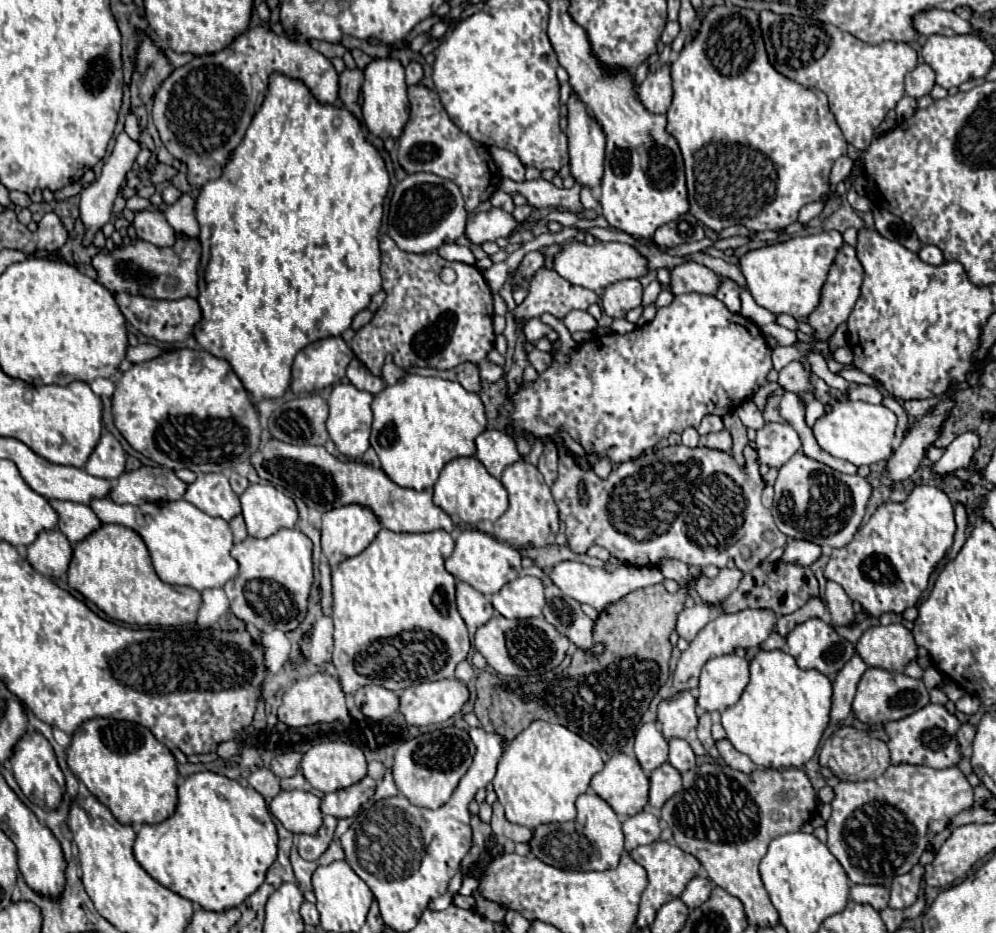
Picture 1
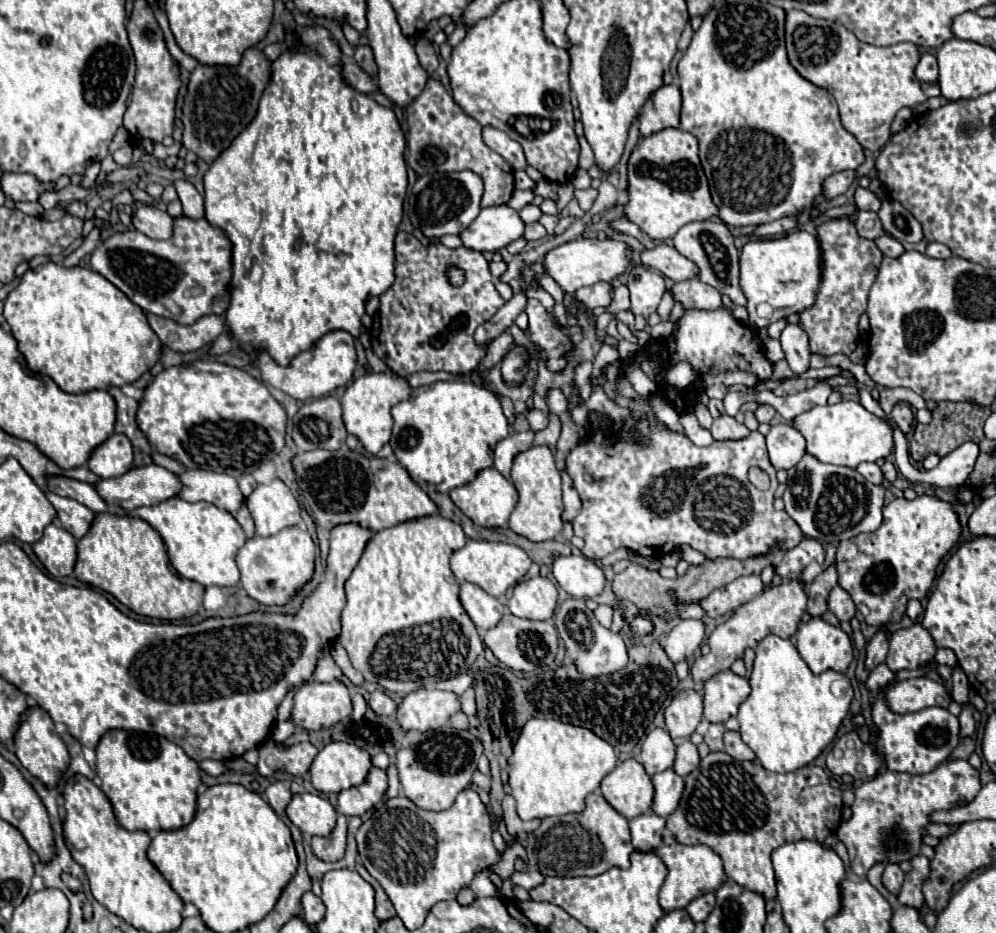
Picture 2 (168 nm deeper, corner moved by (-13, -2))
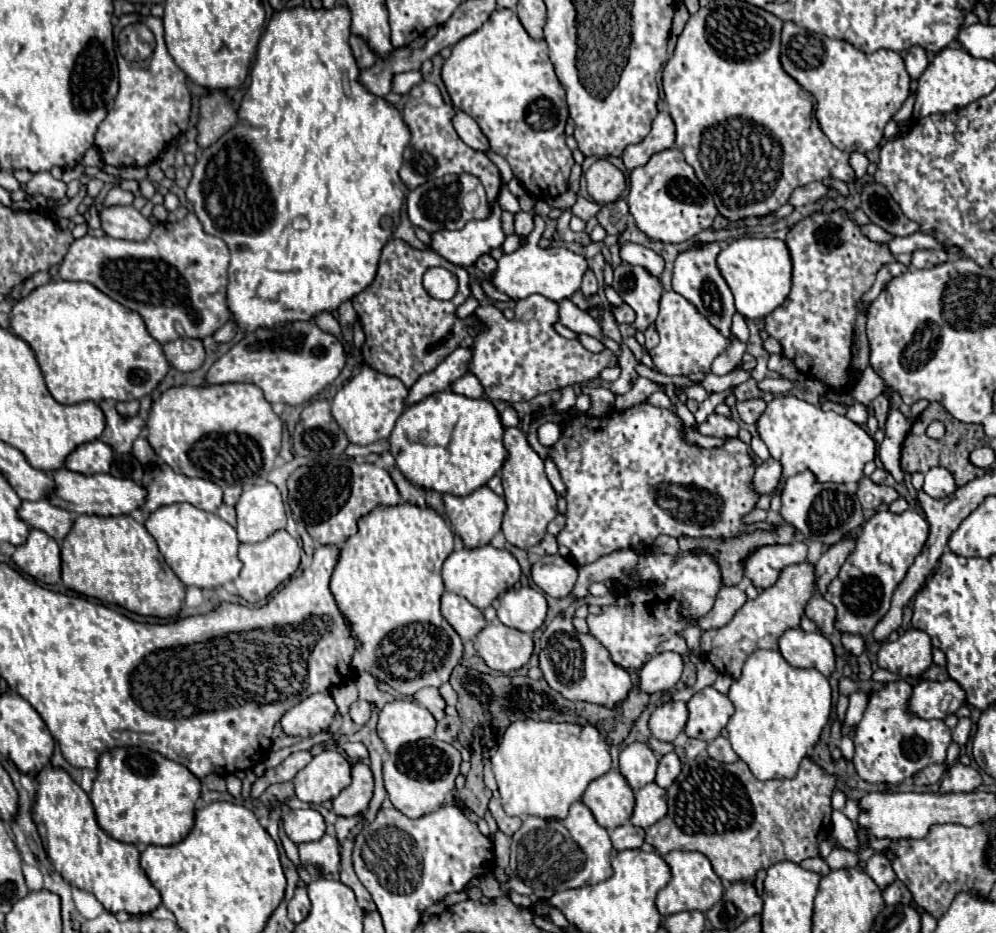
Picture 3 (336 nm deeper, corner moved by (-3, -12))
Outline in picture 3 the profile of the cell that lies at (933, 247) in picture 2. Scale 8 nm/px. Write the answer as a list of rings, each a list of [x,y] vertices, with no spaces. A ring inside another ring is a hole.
[[[915,250],[911,266],[913,268],[931,268],[937,264],[943,264],[949,260],[949,254],[945,250]]]

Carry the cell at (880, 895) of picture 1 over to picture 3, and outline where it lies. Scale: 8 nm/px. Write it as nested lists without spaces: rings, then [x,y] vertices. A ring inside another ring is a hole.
[[[875,854],[867,860],[867,866],[865,866],[865,872],[871,876],[871,880],[879,886],[879,890],[885,890],[889,884],[893,884],[895,880],[895,872],[891,868],[891,862],[881,856],[881,854]]]

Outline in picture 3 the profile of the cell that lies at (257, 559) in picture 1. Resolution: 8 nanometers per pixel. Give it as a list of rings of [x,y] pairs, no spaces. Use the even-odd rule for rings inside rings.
[[[287,530],[275,532],[269,536],[269,540],[263,540],[261,544],[241,544],[239,546],[239,560],[243,562],[243,568],[235,580],[237,594],[245,598],[247,602],[255,604],[265,600],[279,584],[289,580],[289,576],[299,568],[301,562],[301,548],[297,540],[287,534]]]

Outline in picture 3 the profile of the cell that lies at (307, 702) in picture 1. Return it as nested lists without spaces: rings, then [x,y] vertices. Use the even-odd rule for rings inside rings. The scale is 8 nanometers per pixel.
[[[311,694],[297,706],[289,708],[281,718],[281,728],[287,736],[313,736],[327,730],[337,716],[337,706],[329,694]]]

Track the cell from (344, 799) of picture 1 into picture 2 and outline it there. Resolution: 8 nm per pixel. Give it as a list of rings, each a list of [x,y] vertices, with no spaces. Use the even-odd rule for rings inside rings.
[[[373,766],[363,784],[339,792],[337,812],[343,816],[363,816],[369,808],[381,802],[385,790],[387,790],[387,774],[385,770]]]

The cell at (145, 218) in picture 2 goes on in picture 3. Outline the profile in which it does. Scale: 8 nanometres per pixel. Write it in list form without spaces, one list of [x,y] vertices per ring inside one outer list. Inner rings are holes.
[[[111,206],[101,210],[101,228],[111,238],[143,242],[151,234],[153,224],[133,206]]]

